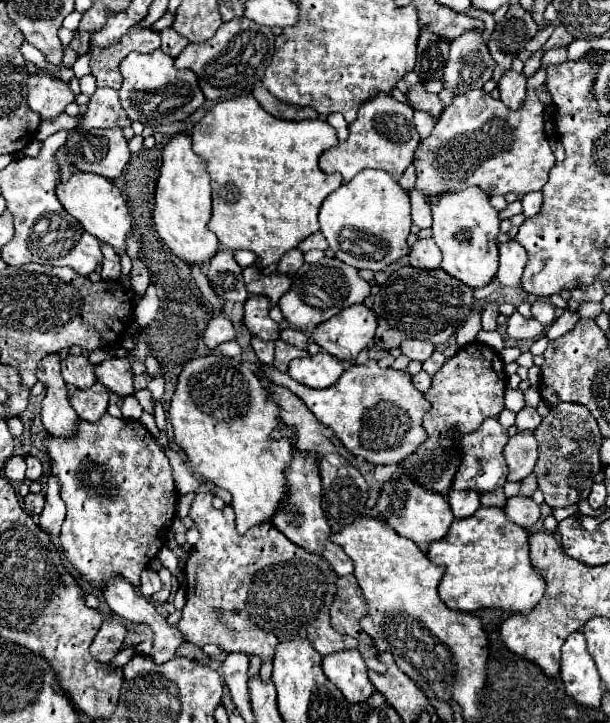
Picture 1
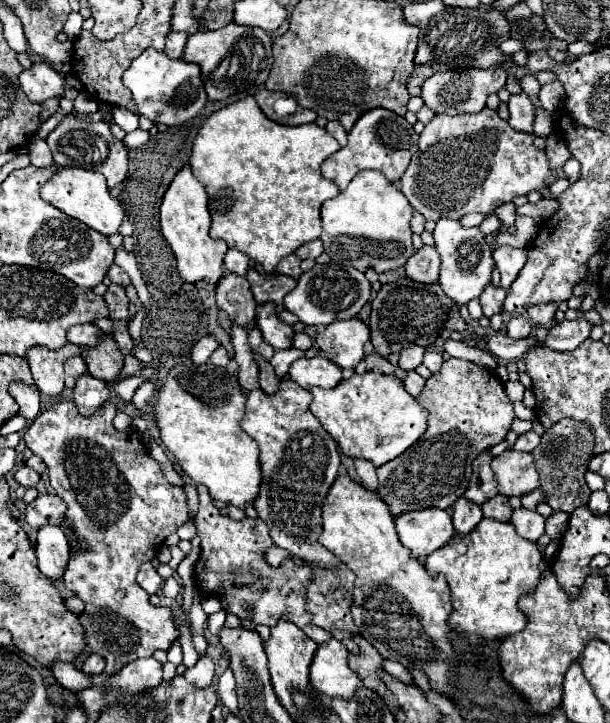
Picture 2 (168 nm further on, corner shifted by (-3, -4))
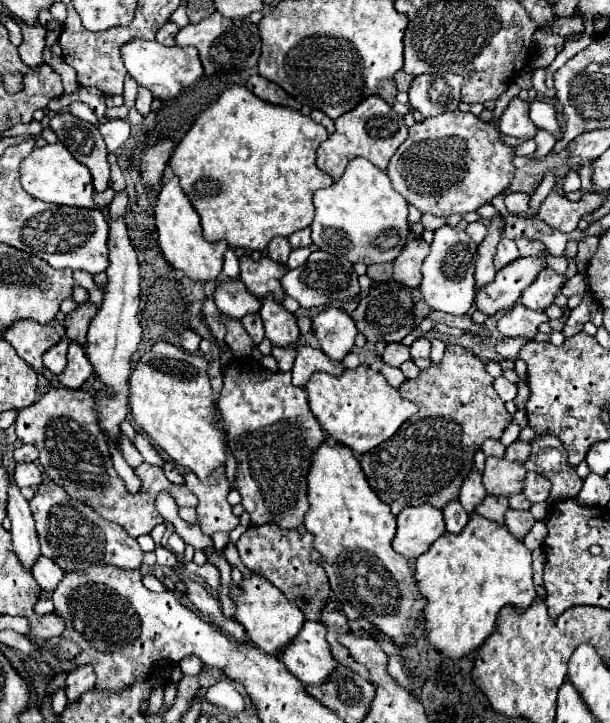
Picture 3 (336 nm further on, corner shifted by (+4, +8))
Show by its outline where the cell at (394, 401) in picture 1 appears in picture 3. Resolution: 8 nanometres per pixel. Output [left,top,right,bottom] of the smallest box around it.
[306,366,418,454]

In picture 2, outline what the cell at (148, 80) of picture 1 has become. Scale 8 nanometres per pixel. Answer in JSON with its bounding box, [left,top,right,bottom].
[123,48,207,124]

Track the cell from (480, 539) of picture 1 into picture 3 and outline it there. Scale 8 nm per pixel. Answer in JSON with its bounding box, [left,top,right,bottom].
[414,514,536,660]

